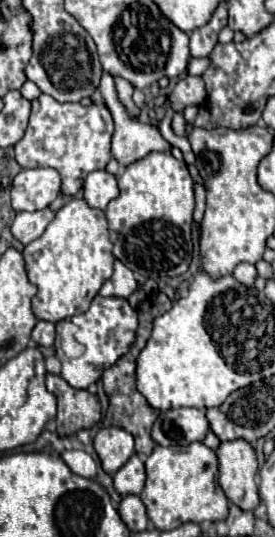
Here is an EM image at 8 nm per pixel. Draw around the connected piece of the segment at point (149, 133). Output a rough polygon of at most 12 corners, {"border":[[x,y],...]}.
{"border":[[105,71],[99,91],[115,119],[113,157],[131,165],[171,151],[159,129],[131,121]]}

